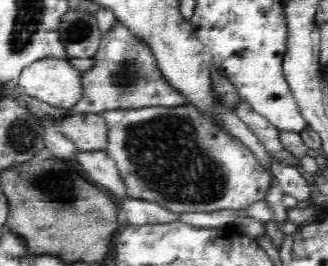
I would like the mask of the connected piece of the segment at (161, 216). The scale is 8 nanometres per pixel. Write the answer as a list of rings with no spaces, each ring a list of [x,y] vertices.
[[[128,198],[118,203],[124,210],[129,225],[162,225],[179,221],[180,213],[164,209],[161,205],[151,201]]]

